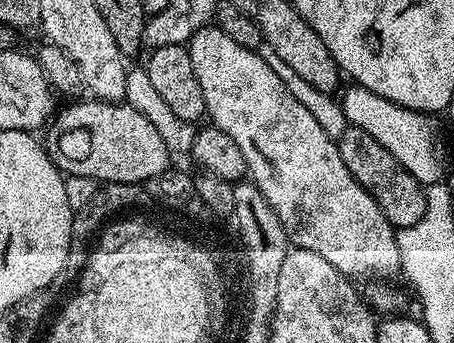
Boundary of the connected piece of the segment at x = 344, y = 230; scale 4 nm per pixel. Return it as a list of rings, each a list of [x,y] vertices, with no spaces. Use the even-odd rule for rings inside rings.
[[[207,26],[199,30],[188,42],[192,70],[196,70],[196,78],[200,81],[200,90],[204,90],[206,116],[215,128],[224,130],[240,146],[240,154],[244,154],[246,171],[249,179],[268,198],[272,210],[276,210],[276,218],[286,231],[286,239],[295,248],[312,250],[312,254],[320,254],[327,262],[332,262],[340,274],[350,277],[351,281],[378,280],[381,276],[397,273],[402,267],[400,250],[395,228],[384,218],[380,206],[348,174],[348,166],[344,166],[344,158],[340,158],[335,137],[324,134],[324,126],[312,118],[308,106],[284,86],[280,74],[268,66],[261,51],[245,48],[234,42],[220,27]]]

